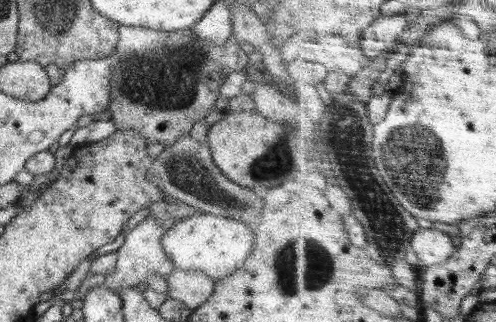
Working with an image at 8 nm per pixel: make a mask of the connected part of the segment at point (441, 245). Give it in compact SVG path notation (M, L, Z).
M421 228L414 235L412 247L423 269L448 261L458 248L448 233L436 228Z

